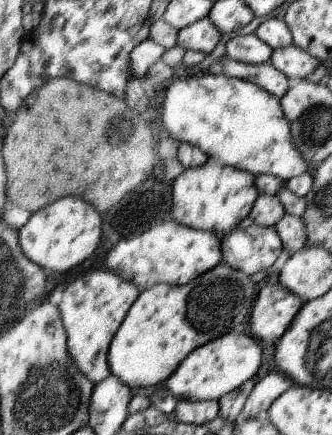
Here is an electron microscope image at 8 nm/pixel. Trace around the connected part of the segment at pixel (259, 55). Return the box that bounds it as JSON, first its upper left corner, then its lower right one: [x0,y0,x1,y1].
[225,33,273,65]

